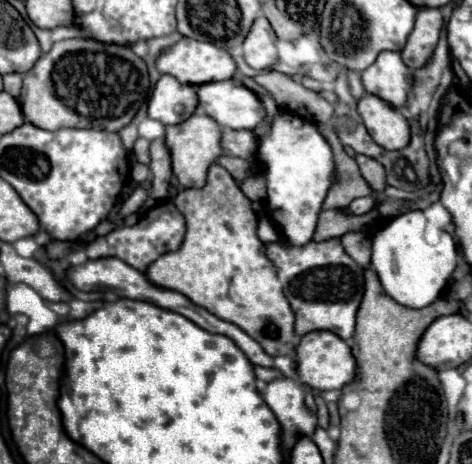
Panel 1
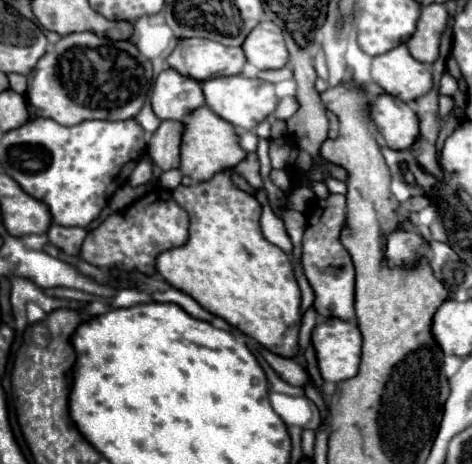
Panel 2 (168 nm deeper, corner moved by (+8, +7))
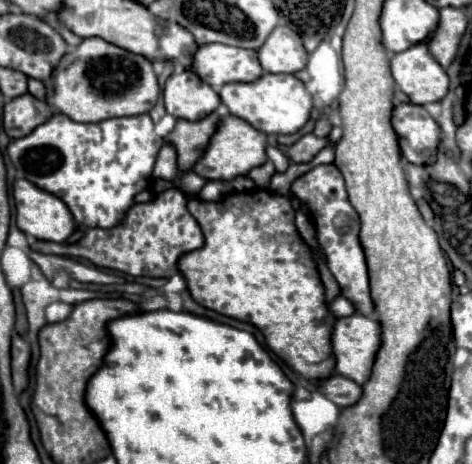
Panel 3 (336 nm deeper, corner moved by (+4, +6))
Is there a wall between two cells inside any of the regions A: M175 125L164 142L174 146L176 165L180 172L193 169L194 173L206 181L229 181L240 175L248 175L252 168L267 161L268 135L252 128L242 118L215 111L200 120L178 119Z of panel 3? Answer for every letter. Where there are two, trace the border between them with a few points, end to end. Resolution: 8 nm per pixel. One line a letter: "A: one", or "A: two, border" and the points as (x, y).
A: two, border (221, 114), (205, 148), (193, 164), (193, 168)

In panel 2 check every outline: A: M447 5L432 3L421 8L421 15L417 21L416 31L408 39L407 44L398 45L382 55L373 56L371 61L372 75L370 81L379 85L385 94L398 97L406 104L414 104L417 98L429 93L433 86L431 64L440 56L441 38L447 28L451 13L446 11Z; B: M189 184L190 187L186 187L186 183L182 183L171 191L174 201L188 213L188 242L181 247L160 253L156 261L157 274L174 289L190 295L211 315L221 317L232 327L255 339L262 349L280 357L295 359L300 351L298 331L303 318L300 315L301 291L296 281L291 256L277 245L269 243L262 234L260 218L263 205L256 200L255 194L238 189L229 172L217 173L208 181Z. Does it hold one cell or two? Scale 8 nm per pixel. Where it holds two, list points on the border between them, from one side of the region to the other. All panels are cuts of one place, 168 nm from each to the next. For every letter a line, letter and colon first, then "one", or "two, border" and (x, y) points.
A: two, border (407, 44), (407, 48), (413, 56), (430, 66)
B: one

